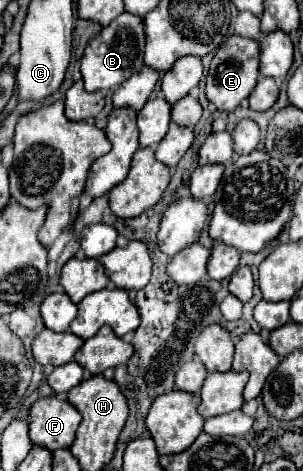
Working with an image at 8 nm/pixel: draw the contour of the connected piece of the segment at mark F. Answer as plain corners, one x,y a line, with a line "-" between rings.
42,397
30,409
30,439
34,445
48,447
48,451
72,447
80,419
80,413
68,401

